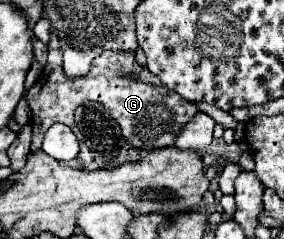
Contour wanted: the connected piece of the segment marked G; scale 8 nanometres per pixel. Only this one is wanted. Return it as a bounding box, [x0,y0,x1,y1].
[26,34,198,152]

